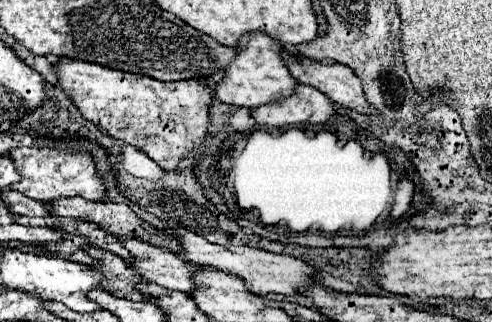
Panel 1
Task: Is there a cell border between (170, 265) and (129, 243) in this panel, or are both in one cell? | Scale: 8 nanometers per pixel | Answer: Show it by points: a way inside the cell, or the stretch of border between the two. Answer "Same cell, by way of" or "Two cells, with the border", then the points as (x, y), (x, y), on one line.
Same cell, by way of (150, 251)

